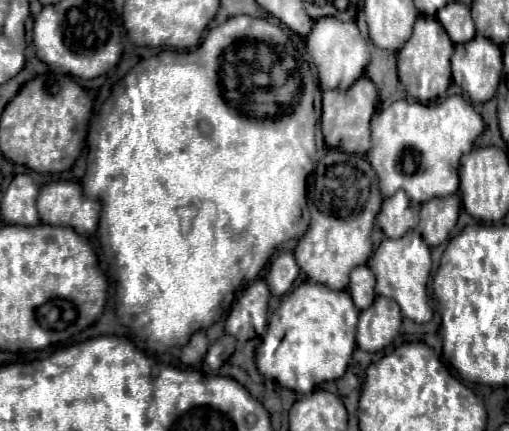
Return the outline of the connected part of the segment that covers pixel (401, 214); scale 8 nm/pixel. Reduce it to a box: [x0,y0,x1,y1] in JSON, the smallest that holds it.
[377,192,413,238]

